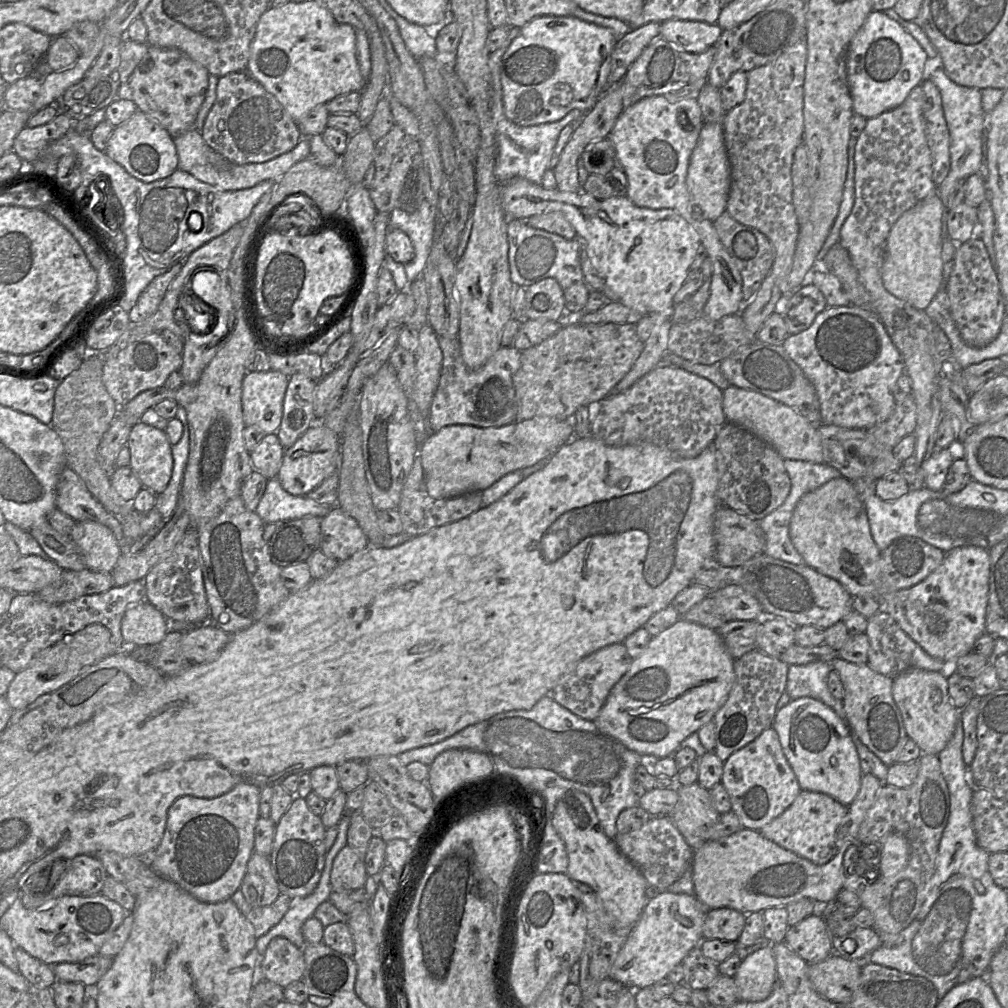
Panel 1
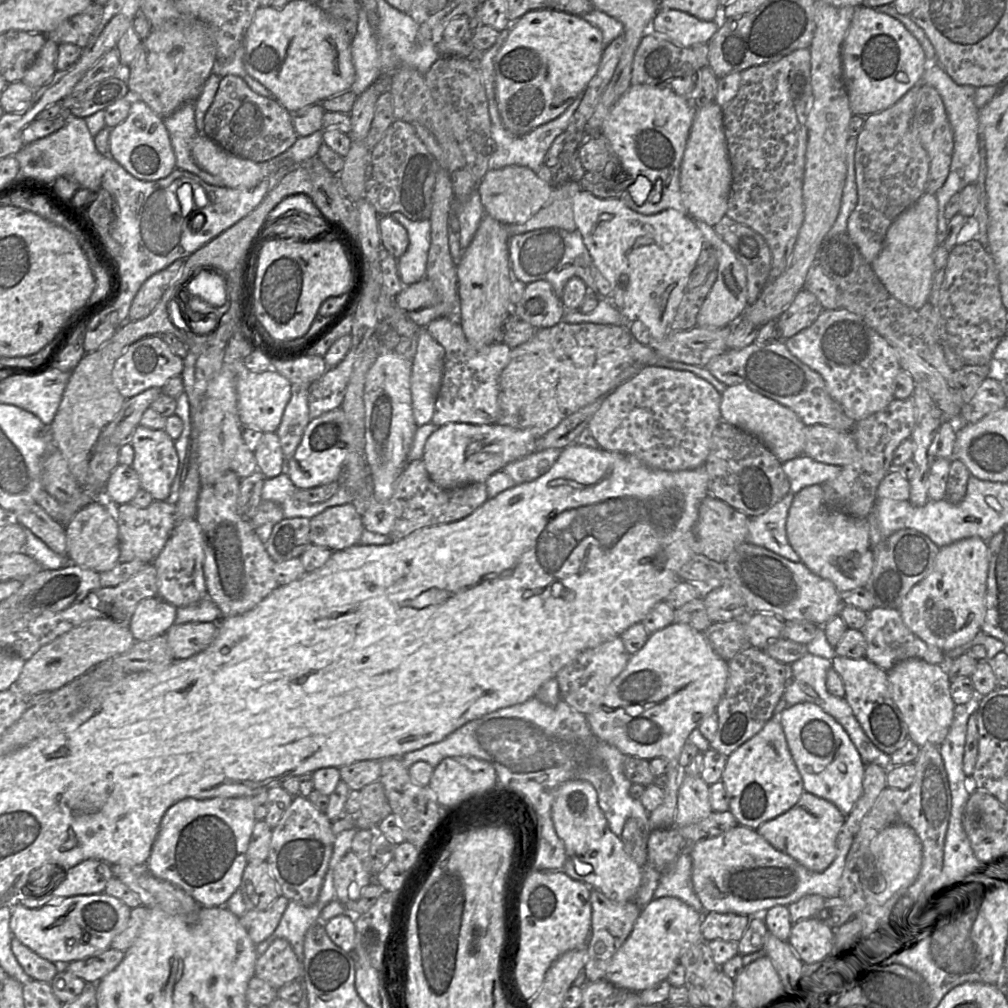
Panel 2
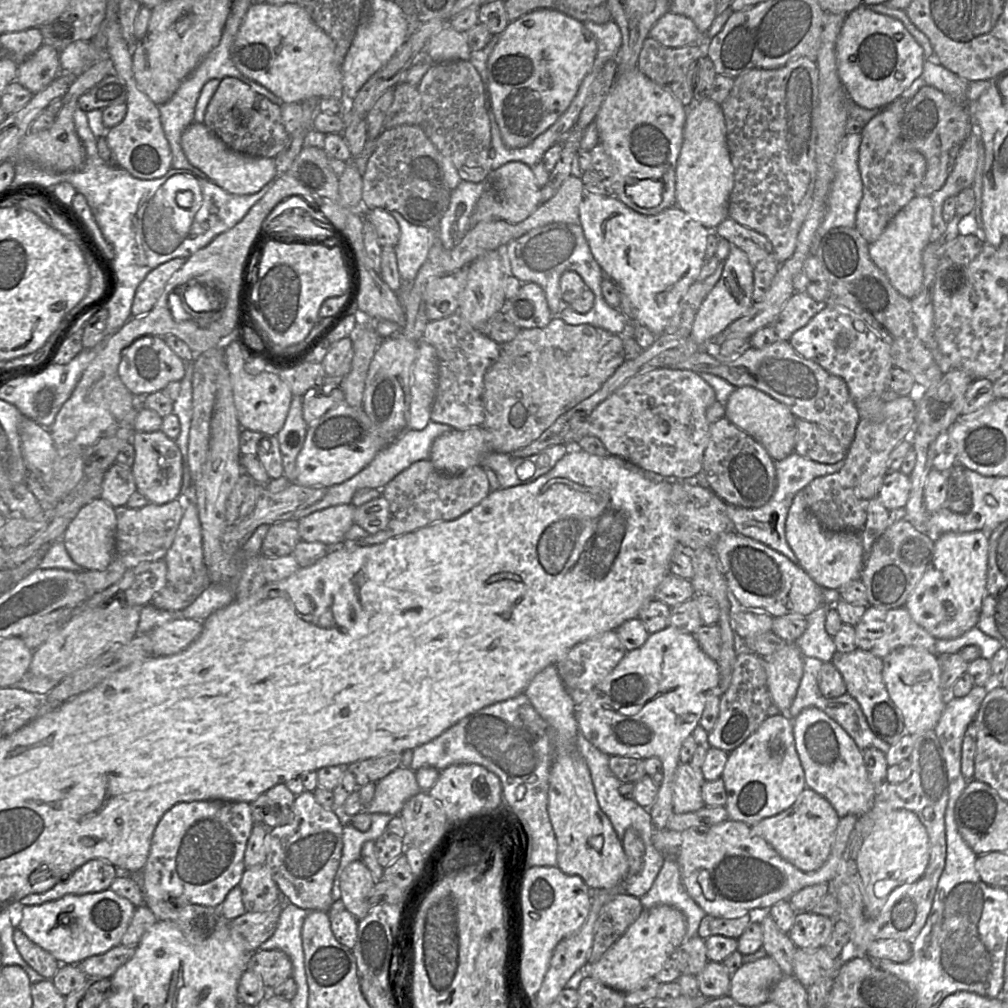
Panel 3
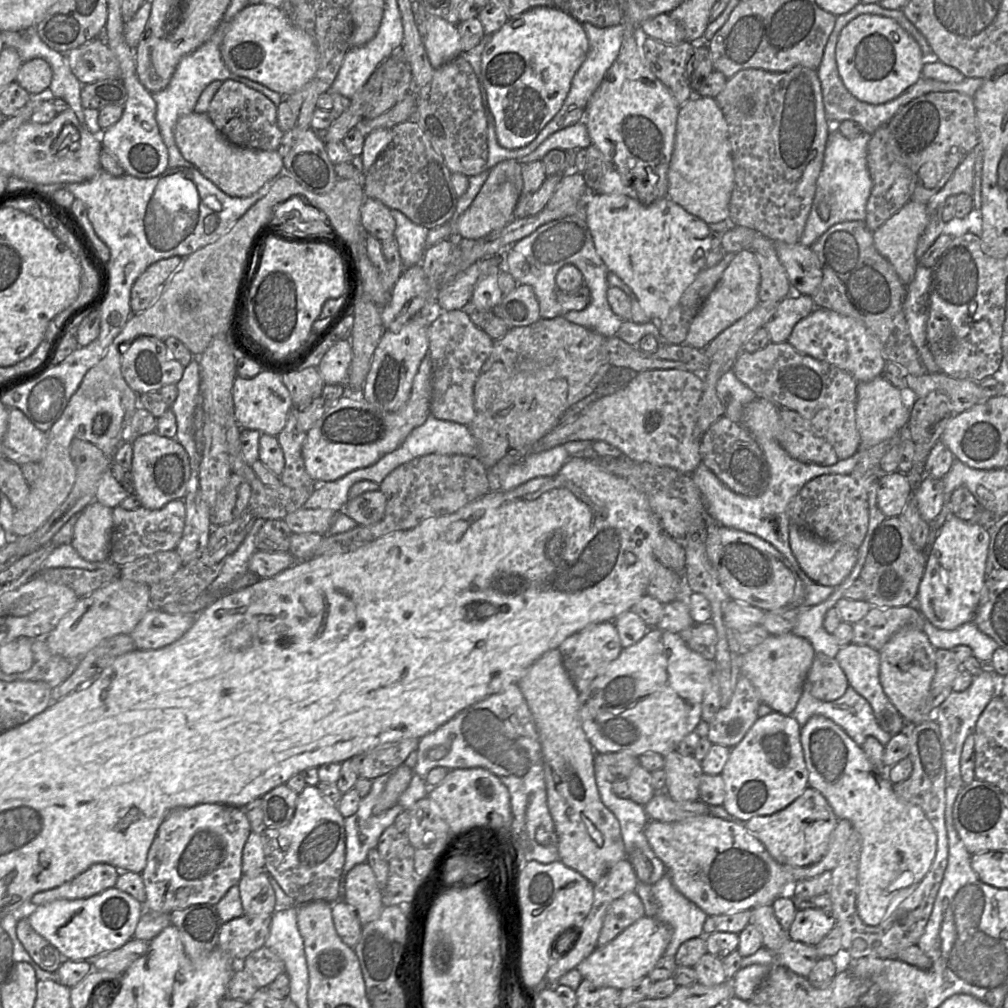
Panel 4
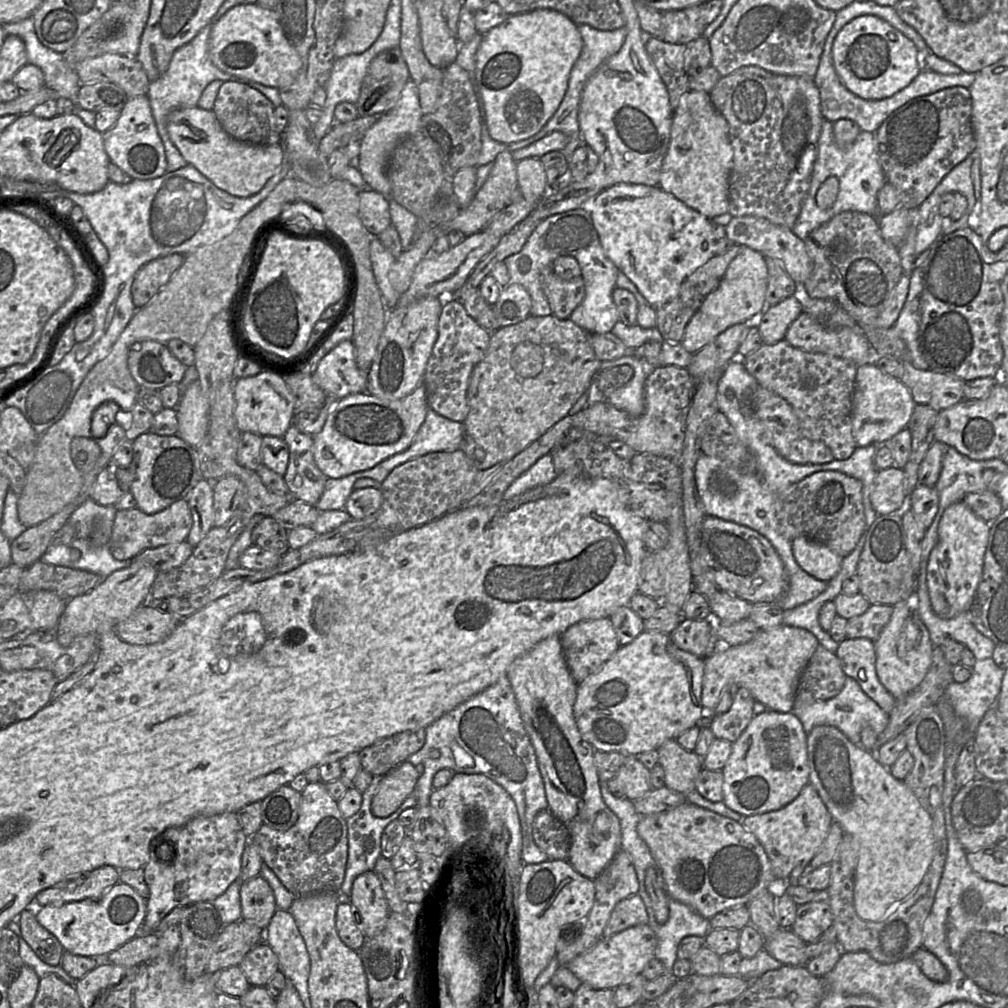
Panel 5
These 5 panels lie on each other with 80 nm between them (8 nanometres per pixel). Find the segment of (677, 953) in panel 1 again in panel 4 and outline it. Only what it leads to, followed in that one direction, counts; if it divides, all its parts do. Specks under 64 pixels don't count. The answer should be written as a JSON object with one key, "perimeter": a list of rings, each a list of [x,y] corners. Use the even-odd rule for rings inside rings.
{"perimeter":[[[643,916],[606,945],[596,947],[576,969],[583,979],[591,981],[597,987],[613,987],[623,990],[648,976],[659,959],[664,956],[670,938],[671,932],[668,926],[654,918]]]}

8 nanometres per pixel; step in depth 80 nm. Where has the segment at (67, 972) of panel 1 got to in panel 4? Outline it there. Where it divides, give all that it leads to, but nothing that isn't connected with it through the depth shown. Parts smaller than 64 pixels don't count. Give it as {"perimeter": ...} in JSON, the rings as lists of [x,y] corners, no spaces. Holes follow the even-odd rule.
{"perimeter":[[[132,938],[123,946],[90,961],[93,970],[122,974],[135,960],[146,954],[149,941]]]}

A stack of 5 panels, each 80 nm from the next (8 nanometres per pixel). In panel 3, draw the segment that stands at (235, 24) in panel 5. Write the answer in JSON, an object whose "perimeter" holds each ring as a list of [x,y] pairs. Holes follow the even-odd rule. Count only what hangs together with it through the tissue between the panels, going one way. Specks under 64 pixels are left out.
{"perimeter":[[[253,2],[236,35],[232,60],[243,75],[271,91],[283,103],[344,96],[342,66],[336,64],[334,41],[303,7],[293,2],[281,6]]]}

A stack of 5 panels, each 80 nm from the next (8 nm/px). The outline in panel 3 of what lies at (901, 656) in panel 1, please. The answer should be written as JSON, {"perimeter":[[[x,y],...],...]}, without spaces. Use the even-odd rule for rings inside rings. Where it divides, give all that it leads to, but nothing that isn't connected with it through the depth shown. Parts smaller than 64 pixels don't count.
{"perimeter":[[[868,606],[863,617],[854,628],[857,648],[868,651],[881,659],[897,649],[908,646],[923,648],[935,653],[936,639],[912,619],[904,606],[894,609],[879,609]]]}

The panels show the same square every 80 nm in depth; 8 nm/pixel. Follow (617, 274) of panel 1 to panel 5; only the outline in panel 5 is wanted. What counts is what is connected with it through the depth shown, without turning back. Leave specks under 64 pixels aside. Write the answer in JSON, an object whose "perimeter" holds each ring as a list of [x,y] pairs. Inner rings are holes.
{"perimeter":[[[618,183],[598,194],[589,211],[606,256],[638,288],[654,308],[674,298],[682,282],[697,268],[716,255],[712,220],[690,208],[660,186]]]}

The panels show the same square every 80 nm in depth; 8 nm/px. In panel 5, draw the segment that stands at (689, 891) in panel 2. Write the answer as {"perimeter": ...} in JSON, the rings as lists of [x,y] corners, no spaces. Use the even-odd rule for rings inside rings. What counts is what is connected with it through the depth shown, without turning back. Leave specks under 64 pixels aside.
{"perimeter":[[[670,897],[667,902],[669,918],[665,924],[659,924],[654,912],[649,912],[646,906],[645,908],[648,914],[648,925],[657,938],[655,958],[663,964],[665,972],[672,972],[681,940],[688,936],[704,939],[711,928],[709,920],[689,906]]]}

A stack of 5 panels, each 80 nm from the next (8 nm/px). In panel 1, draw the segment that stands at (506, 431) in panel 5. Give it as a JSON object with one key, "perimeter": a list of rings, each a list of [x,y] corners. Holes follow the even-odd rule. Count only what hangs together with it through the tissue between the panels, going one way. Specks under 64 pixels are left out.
{"perimeter":[[[565,321],[556,334],[521,351],[521,365],[513,377],[519,406],[517,421],[536,416],[573,418],[580,407],[607,397],[643,349],[634,323],[583,325]]]}

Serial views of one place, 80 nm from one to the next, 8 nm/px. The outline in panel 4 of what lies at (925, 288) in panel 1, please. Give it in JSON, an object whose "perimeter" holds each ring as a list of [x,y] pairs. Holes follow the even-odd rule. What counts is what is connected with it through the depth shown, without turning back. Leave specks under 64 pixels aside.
{"perimeter":[[[909,200],[898,212],[892,215],[883,225],[873,232],[876,249],[893,265],[905,286],[910,284],[914,279],[918,266],[916,249],[927,222],[926,203]]]}

